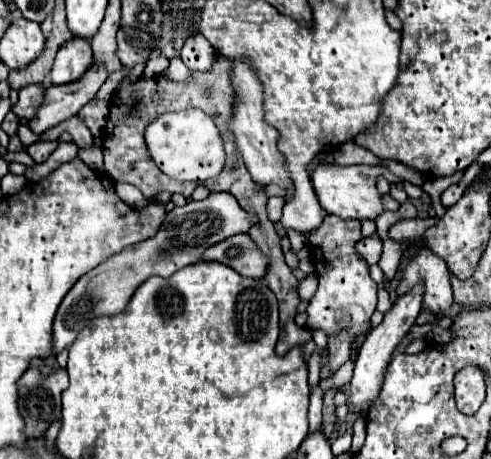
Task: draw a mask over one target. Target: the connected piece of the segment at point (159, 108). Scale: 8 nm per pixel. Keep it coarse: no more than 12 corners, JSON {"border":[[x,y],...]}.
{"border":[[233,63],[175,83],[123,81],[103,131],[105,173],[147,199],[191,195],[169,179],[143,131],[161,113],[197,107],[229,137]]}

